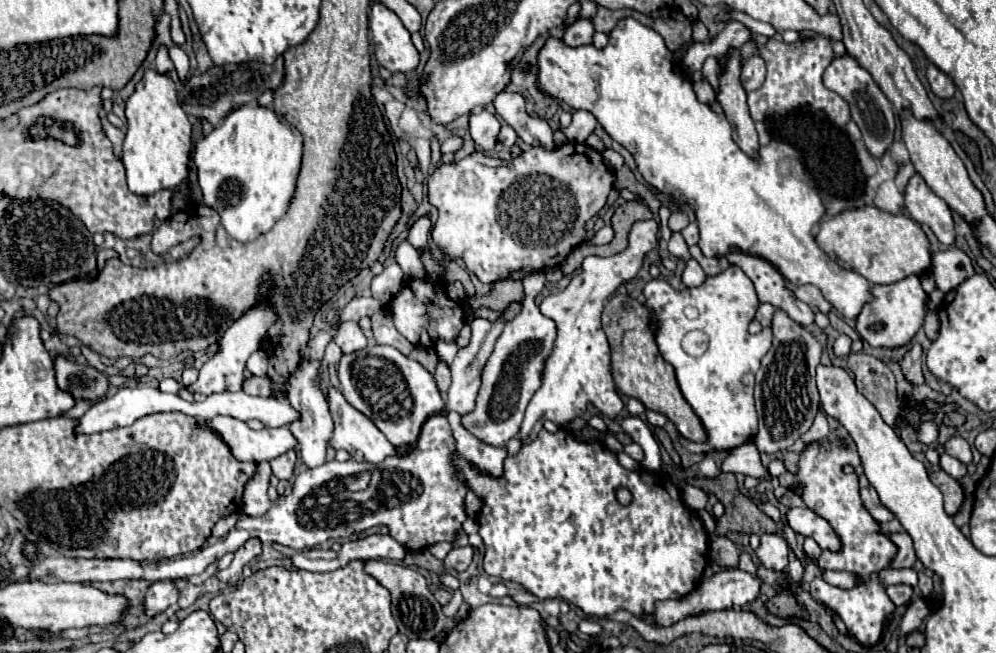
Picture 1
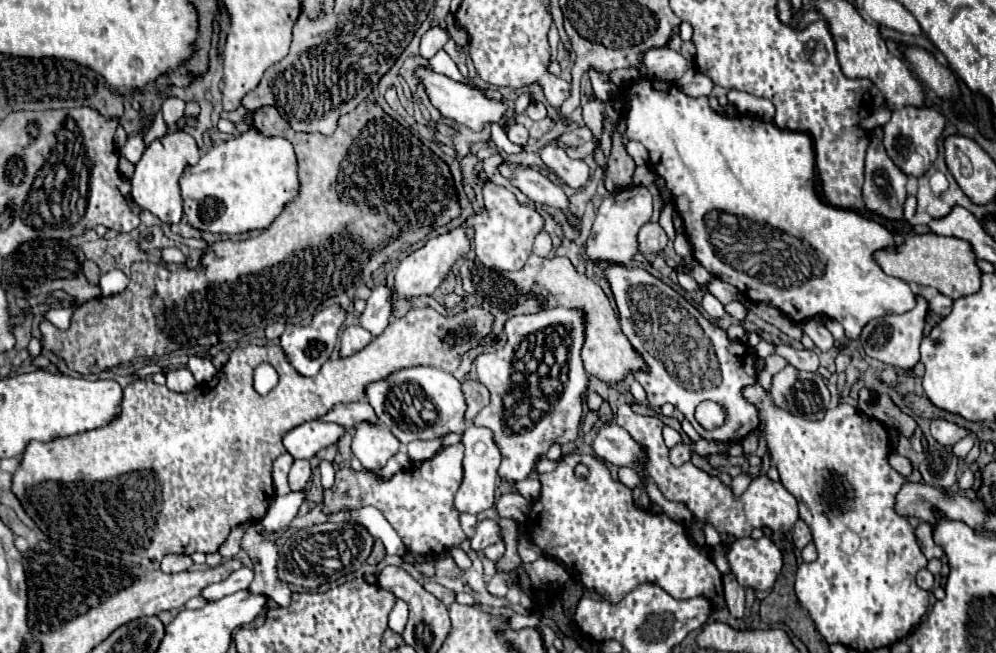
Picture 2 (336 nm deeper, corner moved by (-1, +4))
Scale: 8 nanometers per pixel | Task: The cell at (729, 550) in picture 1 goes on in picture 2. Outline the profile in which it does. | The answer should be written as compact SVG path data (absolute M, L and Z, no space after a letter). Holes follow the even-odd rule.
M728 572L722 578L722 582L724 582L724 598L726 598L726 606L730 614L734 618L742 618L744 616L744 588L738 584L732 572Z

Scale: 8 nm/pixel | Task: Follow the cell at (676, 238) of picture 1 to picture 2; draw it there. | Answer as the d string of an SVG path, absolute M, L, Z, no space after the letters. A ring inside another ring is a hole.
M692 258L692 278L700 284L700 286L704 286L704 284L710 284L710 280L712 280L712 276L710 276L710 272L696 260L696 258Z

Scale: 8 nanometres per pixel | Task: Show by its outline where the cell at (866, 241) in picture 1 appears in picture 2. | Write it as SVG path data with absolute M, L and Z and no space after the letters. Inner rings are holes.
M910 234L902 244L876 250L874 260L878 266L894 278L900 278L908 284L930 286L942 292L944 296L956 300L960 296L968 296L978 292L980 288L980 270L976 266L976 258L966 240L954 236L938 236L938 234Z

